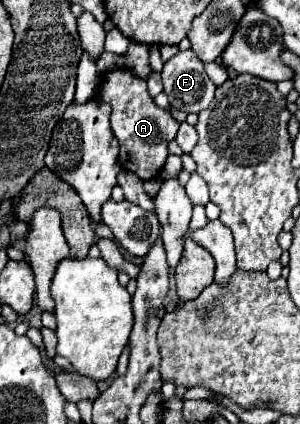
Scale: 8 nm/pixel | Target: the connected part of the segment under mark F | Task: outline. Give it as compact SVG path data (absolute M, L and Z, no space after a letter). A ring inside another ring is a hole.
M192 49L180 51L164 63L162 85L170 105L184 113L200 113L206 109L216 89L204 71L204 63Z

